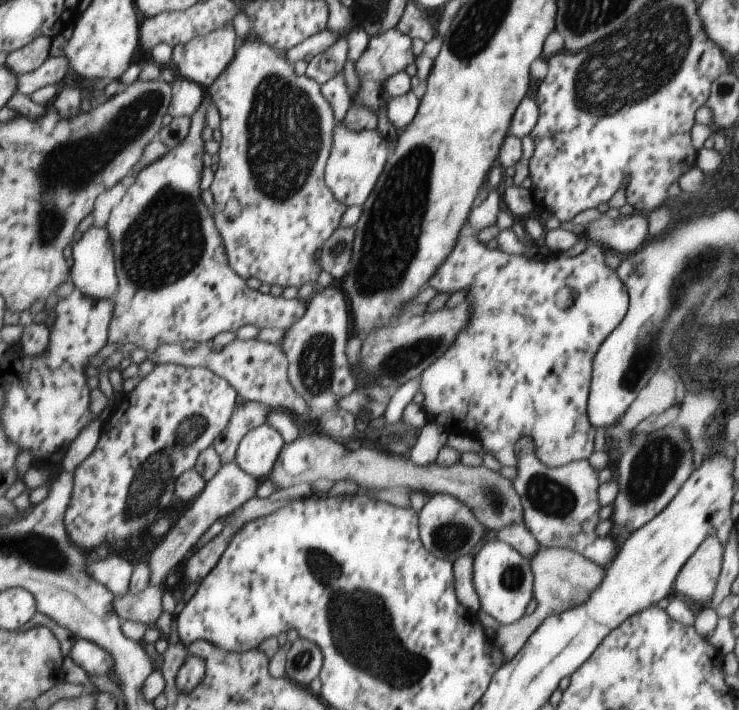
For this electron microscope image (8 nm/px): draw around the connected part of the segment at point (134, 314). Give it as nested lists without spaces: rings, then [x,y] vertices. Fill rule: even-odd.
[[[210,93],[203,96],[201,108],[193,114],[191,130],[187,140],[177,148],[136,174],[135,182],[127,194],[114,206],[105,224],[114,241],[119,279],[115,302],[115,318],[110,326],[111,344],[137,344],[150,354],[162,344],[179,344],[193,340],[201,345],[221,332],[237,332],[242,326],[287,329],[306,312],[304,301],[286,299],[282,294],[271,296],[259,290],[251,290],[247,279],[239,276],[231,266],[226,244],[219,232],[214,214],[209,212],[201,198],[201,176],[203,176],[203,128],[205,112],[213,103]]]

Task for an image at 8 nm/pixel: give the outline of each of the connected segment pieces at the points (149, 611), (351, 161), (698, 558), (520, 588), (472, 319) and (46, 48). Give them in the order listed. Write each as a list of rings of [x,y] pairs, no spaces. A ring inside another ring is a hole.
[[[149,585],[141,594],[127,592],[125,596],[115,596],[115,612],[121,620],[131,619],[151,627],[163,610],[163,588],[157,586]]]
[[[343,123],[335,124],[334,148],[330,151],[325,166],[325,183],[341,204],[362,206],[373,194],[377,186],[378,176],[385,170],[387,158],[387,144],[377,130],[347,130]]]
[[[707,536],[678,572],[675,595],[684,598],[694,608],[709,604],[719,576],[721,556],[722,541],[716,536]]]
[[[489,541],[474,555],[472,585],[478,597],[479,608],[499,625],[508,625],[525,614],[525,606],[531,600],[530,561],[506,541]]]
[[[467,232],[465,236],[459,237],[459,242],[451,251],[446,262],[435,272],[435,280],[431,280],[431,288],[437,294],[453,294],[458,290],[465,290],[467,295],[464,300],[471,306],[469,320],[465,328],[461,328],[453,340],[453,344],[445,350],[437,360],[434,360],[420,374],[420,392],[423,394],[422,409],[429,415],[430,422],[445,426],[445,422],[461,422],[461,416],[469,412],[469,400],[471,400],[471,420],[469,420],[469,433],[475,432],[485,452],[490,454],[503,467],[515,467],[518,462],[516,445],[522,439],[530,438],[534,448],[535,456],[549,467],[558,467],[564,464],[573,463],[581,458],[590,458],[589,454],[593,452],[593,438],[595,430],[593,425],[589,424],[586,415],[586,402],[589,390],[589,374],[592,371],[592,360],[599,348],[599,345],[607,335],[623,320],[623,316],[629,310],[629,293],[626,291],[626,285],[618,279],[618,273],[611,270],[605,264],[605,254],[603,247],[593,242],[586,243],[583,252],[576,256],[567,256],[567,254],[551,253],[545,260],[529,260],[521,254],[509,255],[496,248],[487,248],[477,239]]]
[[[40,36],[31,44],[9,54],[5,63],[18,75],[29,74],[49,60],[51,44],[53,44],[51,37]]]

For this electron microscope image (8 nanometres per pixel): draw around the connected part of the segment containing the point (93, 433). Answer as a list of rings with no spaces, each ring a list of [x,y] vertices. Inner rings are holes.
[[[96,417],[96,419],[87,426],[87,430],[71,444],[70,450],[67,451],[61,463],[62,467],[65,468],[69,474],[74,475],[75,470],[81,466],[81,463],[85,462],[85,460],[95,452],[97,443],[101,440],[103,425],[104,421]]]

